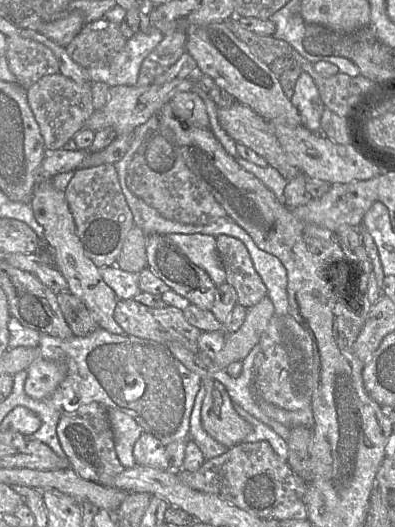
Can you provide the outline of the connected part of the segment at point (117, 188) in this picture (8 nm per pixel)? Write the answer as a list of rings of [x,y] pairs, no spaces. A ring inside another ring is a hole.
[[[114,164],[76,169],[64,192],[86,255],[98,268],[116,265],[126,237],[135,223]]]

